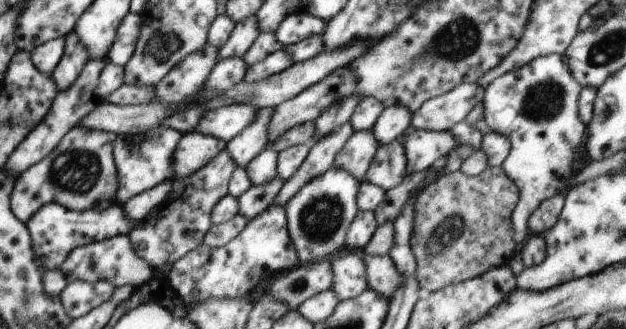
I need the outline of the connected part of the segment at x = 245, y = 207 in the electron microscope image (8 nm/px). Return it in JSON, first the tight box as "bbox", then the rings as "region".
{"bbox":[237,175,283,219],"region":[[[277,175],[264,185],[250,187],[237,199],[239,213],[250,219],[259,216],[272,205],[275,195],[282,189],[283,185],[283,179]]]}

